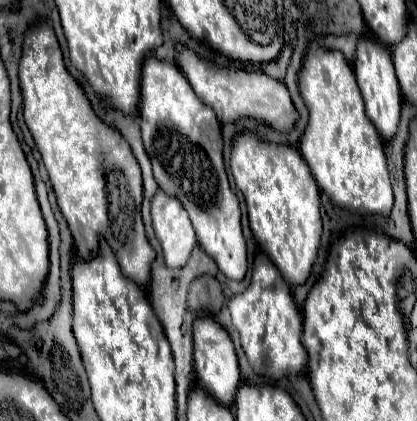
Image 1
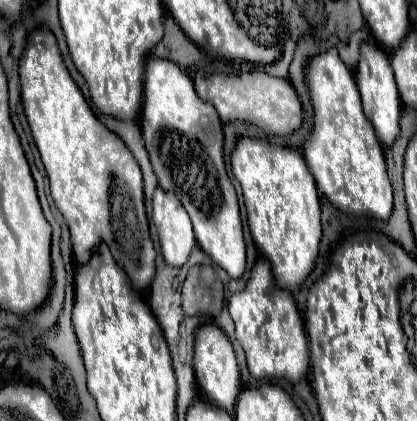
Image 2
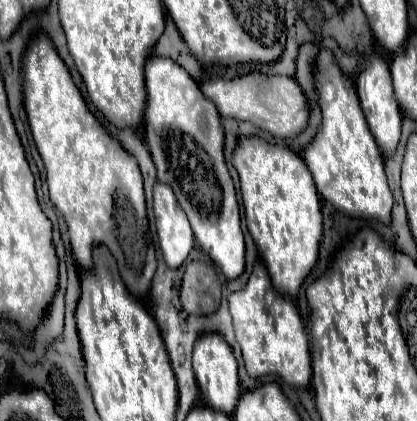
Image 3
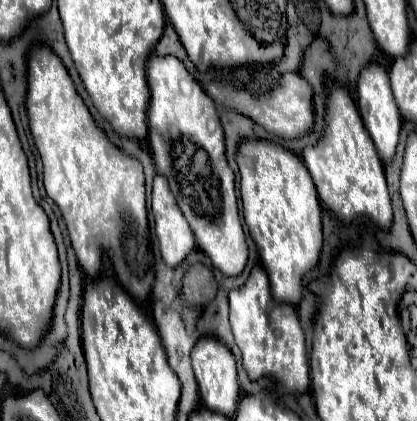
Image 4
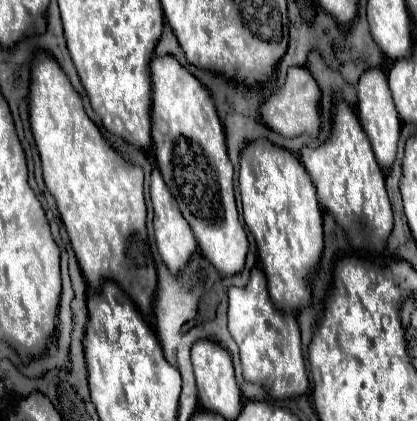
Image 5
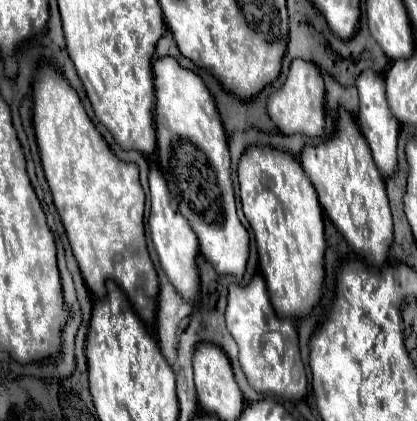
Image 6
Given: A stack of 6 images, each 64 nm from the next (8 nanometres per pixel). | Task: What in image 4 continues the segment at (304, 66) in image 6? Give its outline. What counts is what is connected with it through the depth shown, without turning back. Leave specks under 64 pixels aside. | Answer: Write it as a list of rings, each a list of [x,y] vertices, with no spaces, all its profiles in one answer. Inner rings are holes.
[[[288,72],[282,76],[280,84],[262,96],[254,96],[246,92],[244,88],[232,88],[222,82],[210,82],[206,86],[206,92],[224,108],[232,108],[240,112],[242,116],[252,118],[256,124],[260,124],[264,130],[280,136],[280,138],[302,138],[304,134],[312,132],[314,128],[314,106],[312,106],[312,86],[302,78],[300,72]]]

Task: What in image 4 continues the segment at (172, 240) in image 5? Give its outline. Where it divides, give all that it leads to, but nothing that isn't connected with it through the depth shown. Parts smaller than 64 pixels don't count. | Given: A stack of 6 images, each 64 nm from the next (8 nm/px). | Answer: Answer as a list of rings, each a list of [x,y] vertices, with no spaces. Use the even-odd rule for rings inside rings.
[[[160,174],[154,176],[152,210],[156,218],[160,254],[170,268],[176,268],[194,250],[196,242],[176,200],[172,200],[172,194],[168,192],[168,182]]]

